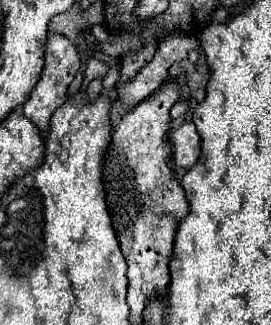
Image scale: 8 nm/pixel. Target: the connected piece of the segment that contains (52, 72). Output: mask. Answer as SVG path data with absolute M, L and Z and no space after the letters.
M57 33L49 35L47 49L45 49L45 69L43 69L41 79L35 85L33 93L29 95L27 103L23 105L23 115L27 119L31 119L33 125L37 125L37 129L41 129L41 131L49 129L51 115L55 113L57 107L61 107L67 101L67 87L75 79L75 75L79 71L79 65L81 65L81 61L79 61L75 45L67 37L63 37L63 35L57 35Z

